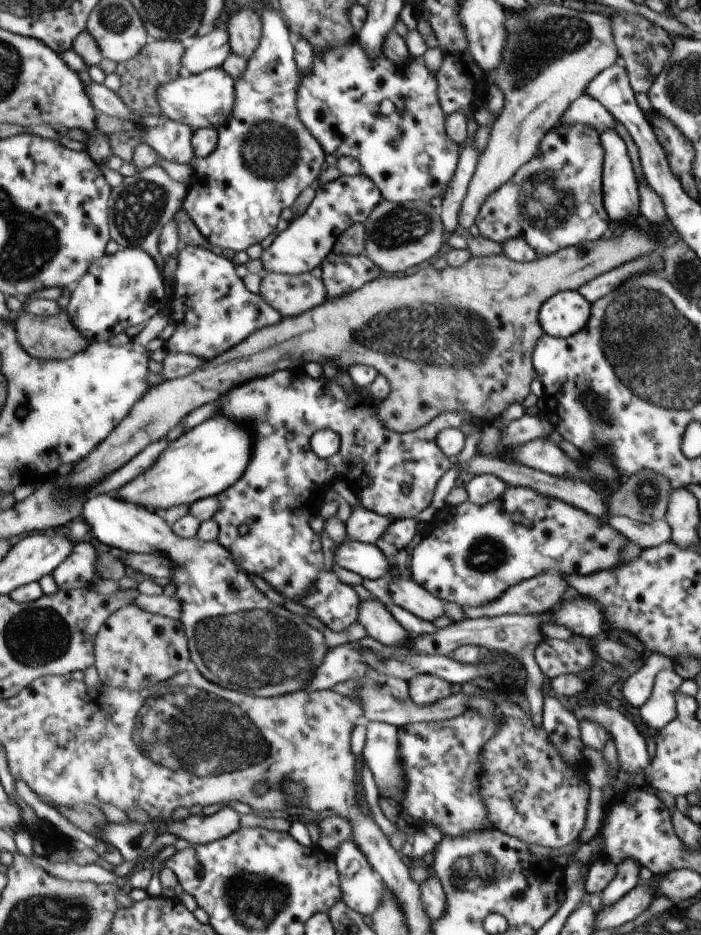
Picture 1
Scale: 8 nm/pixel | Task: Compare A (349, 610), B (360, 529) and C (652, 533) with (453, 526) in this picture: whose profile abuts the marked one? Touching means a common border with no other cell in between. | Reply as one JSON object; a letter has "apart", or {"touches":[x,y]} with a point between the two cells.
{"A":"apart","B":"apart","C":{"touches":[618,531]}}

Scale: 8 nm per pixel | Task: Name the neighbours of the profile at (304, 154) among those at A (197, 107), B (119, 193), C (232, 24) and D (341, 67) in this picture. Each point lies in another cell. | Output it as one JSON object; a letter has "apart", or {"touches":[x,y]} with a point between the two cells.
{"A":{"touches":[231,108]},"B":{"touches":[185,194]},"C":{"touches":[258,41]},"D":{"touches":[303,122]}}

